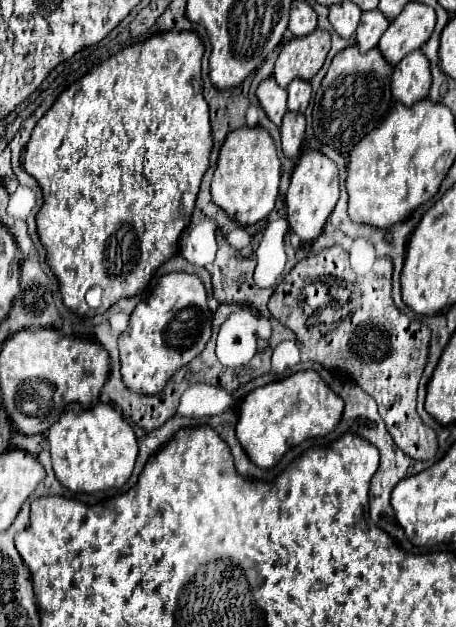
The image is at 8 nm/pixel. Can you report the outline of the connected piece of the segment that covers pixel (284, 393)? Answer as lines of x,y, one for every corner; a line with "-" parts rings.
299,371
283,381
269,383
251,391
239,409
237,439
249,459
263,469
273,467
289,447
311,437
321,437
333,431
343,413
343,401
337,397
315,371

